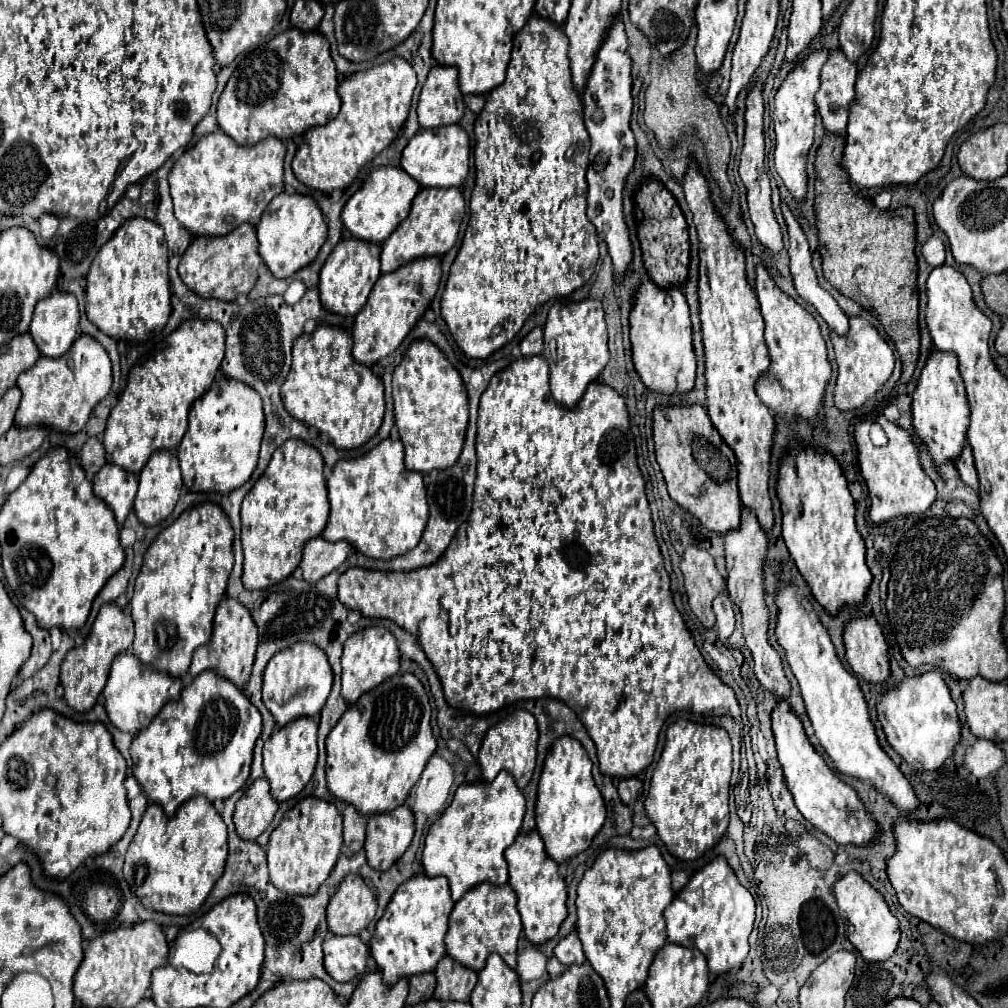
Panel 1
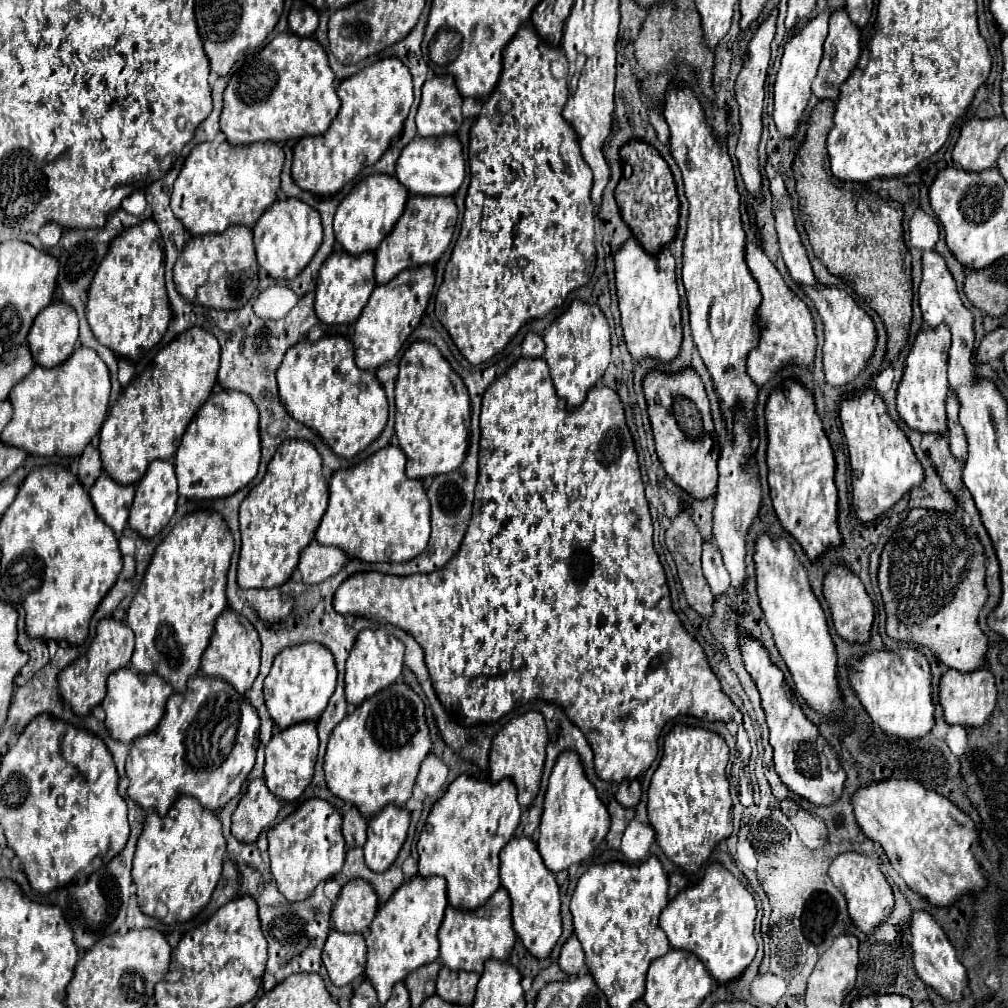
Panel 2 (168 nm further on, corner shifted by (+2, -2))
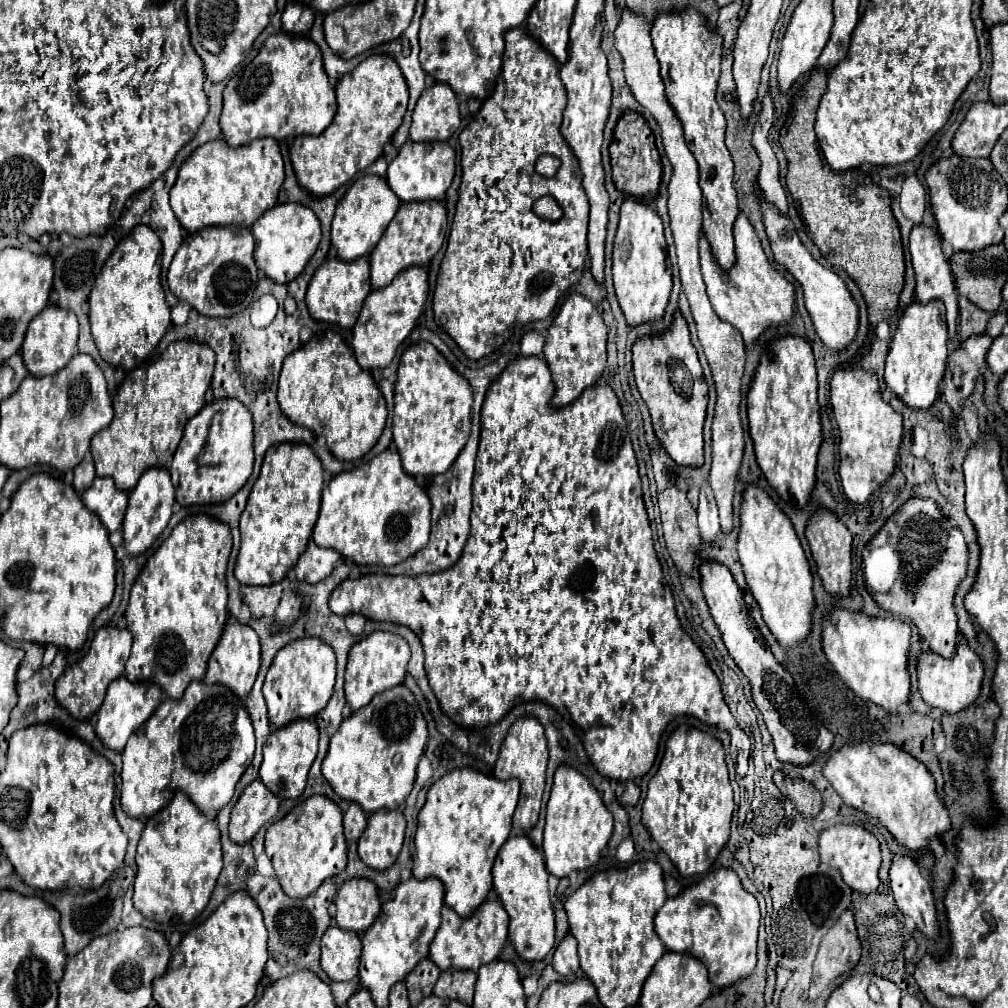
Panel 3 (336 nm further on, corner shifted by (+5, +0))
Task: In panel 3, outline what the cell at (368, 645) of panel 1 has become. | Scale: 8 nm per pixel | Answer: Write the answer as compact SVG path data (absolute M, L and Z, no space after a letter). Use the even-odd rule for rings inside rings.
M372 632L370 636L358 640L348 656L348 666L346 666L346 682L344 682L344 692L346 692L346 702L350 708L356 712L364 708L376 694L390 690L398 684L404 682L406 678L406 666L410 660L410 648L408 642L396 634L390 632Z

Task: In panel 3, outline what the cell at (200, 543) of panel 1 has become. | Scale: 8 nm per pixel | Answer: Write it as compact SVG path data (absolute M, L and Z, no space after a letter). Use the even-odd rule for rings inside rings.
M206 514L188 516L182 520L172 534L162 542L162 546L148 558L146 566L138 574L132 592L130 604L126 608L126 620L130 634L134 638L132 654L126 660L126 678L130 682L152 682L162 688L170 698L184 694L184 688L192 680L202 680L208 670L208 656L220 640L220 632L226 626L230 616L228 612L228 590L226 590L226 566L232 550L230 528Z

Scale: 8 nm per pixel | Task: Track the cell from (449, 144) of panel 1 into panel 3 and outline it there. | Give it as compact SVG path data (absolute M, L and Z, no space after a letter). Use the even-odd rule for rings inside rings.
M408 140L394 162L388 166L388 186L402 202L422 202L422 200L444 200L446 190L452 184L456 172L456 152L454 148L444 142L436 144L416 144Z

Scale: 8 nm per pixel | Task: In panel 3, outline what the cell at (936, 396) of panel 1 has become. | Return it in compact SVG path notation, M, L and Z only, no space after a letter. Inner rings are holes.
M932 300L928 304L912 302L904 308L898 326L892 334L892 344L886 356L884 380L888 388L910 408L928 408L940 394L940 380L946 368L948 356L948 328L944 318L944 302Z

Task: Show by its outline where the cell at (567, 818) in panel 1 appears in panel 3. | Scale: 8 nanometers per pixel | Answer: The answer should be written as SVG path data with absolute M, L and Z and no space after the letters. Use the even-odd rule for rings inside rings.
M560 766L554 774L554 786L546 808L544 856L546 868L556 878L568 876L572 870L586 870L598 864L614 830L612 814L604 808L598 790L584 774L570 766Z

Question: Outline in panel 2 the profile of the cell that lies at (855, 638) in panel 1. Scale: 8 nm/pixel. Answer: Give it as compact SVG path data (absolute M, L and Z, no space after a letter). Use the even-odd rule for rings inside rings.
M837 566L833 572L829 572L825 576L823 582L823 594L825 600L829 604L831 616L833 616L833 624L837 634L847 640L849 644L861 644L867 646L871 642L871 626L873 626L873 602L867 596L861 580L851 574L845 566Z

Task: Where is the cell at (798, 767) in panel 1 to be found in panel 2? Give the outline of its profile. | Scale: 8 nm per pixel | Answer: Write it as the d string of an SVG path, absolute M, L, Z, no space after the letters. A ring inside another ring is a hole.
M739 634L743 664L751 674L759 694L761 706L767 716L767 726L771 732L771 746L775 752L775 770L781 776L781 782L801 796L803 800L815 806L833 806L845 788L845 770L835 754L835 750L825 742L817 728L805 718L801 706L795 698L795 692L787 686L781 670L769 660L767 650L747 634Z

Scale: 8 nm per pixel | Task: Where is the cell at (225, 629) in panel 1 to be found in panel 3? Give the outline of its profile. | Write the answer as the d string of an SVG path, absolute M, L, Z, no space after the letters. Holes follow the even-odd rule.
M230 618L210 656L208 674L206 674L204 682L222 684L226 688L232 688L232 692L238 694L240 698L246 698L252 690L258 670L260 670L260 640L258 640L256 632L250 626L240 624L236 618Z

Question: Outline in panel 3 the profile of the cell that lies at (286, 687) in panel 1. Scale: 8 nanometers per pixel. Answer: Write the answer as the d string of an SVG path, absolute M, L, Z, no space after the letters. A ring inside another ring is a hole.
M300 638L286 644L274 658L266 680L264 698L274 726L286 726L298 718L314 718L330 700L336 682L336 656L320 638Z

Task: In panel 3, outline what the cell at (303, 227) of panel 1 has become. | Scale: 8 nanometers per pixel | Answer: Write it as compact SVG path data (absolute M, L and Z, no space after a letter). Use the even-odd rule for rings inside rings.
M276 204L268 212L264 212L260 220L254 222L252 232L256 236L256 250L254 250L256 266L278 284L294 280L304 270L322 238L320 220L308 206L302 204Z

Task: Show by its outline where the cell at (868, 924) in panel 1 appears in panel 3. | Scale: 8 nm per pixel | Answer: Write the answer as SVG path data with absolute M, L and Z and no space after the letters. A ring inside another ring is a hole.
M858 824L828 826L818 836L818 848L820 848L820 858L824 860L824 864L832 864L834 868L838 868L844 882L852 890L870 894L878 888L878 884L880 884L880 880L878 880L880 844L870 830L866 830L864 826L858 826Z

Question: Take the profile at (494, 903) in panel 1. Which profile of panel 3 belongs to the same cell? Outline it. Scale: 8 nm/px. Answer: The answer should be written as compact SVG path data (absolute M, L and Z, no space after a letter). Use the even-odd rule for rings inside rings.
M484 902L470 918L460 918L452 908L442 908L442 924L430 944L430 960L440 970L478 970L482 964L494 962L508 936L508 914L500 902Z

